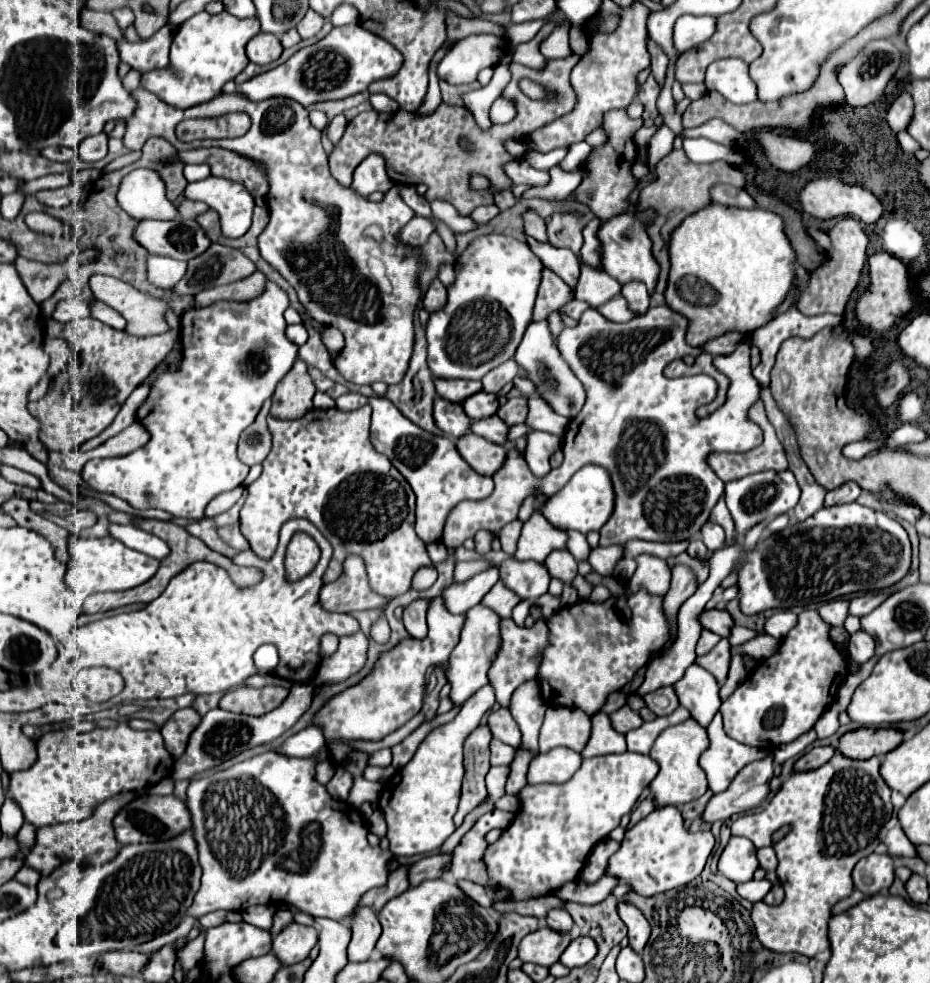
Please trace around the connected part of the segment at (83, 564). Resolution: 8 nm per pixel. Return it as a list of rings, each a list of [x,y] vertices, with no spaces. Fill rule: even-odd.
[[[72,536],[68,542],[68,552],[70,552],[70,562],[68,562],[68,572],[64,576],[64,582],[74,592],[94,594],[94,592],[130,590],[150,580],[158,570],[158,562],[154,558],[142,556],[140,552],[126,548],[122,542],[110,536],[104,536],[104,538]]]

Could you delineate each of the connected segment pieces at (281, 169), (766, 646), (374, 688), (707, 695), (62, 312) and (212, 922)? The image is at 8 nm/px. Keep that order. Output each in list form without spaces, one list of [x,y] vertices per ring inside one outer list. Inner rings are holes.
[[[136,88],[134,90],[136,110],[130,118],[124,120],[126,134],[122,138],[124,146],[128,150],[142,150],[144,142],[152,136],[160,136],[168,140],[176,150],[190,150],[190,148],[224,148],[230,152],[236,152],[244,158],[250,158],[252,162],[258,162],[264,168],[264,174],[268,178],[268,194],[266,194],[266,206],[270,212],[270,222],[258,236],[258,248],[260,256],[274,266],[298,292],[300,304],[306,308],[306,312],[324,326],[334,326],[344,334],[344,348],[338,352],[334,364],[338,372],[354,384],[372,384],[372,382],[384,382],[384,384],[396,384],[404,376],[404,370],[408,370],[408,358],[412,356],[412,310],[416,308],[416,298],[420,298],[420,290],[416,284],[416,276],[420,272],[420,262],[416,258],[416,250],[410,246],[404,246],[396,240],[396,232],[404,222],[410,222],[416,214],[412,208],[404,204],[400,198],[400,190],[394,184],[382,202],[370,202],[358,198],[352,188],[340,186],[328,170],[328,156],[322,154],[320,144],[320,130],[316,130],[308,120],[308,110],[300,106],[298,102],[292,102],[288,98],[270,98],[264,102],[244,102],[238,92],[234,94],[220,94],[216,100],[208,104],[198,104],[188,110],[178,110],[174,106],[164,104],[156,94]],[[234,112],[246,112],[252,120],[252,126],[248,134],[232,140],[194,140],[190,144],[184,144],[176,138],[174,130],[182,120],[188,118],[220,118]],[[370,228],[378,228],[382,232],[382,240],[376,240],[370,236]]]
[[[758,634],[756,638],[752,638],[740,646],[732,646],[730,650],[732,650],[732,654],[750,654],[756,660],[764,660],[776,652],[776,644],[780,644],[780,640],[774,640],[768,634]]]
[[[434,598],[432,602],[432,608],[428,610],[428,636],[418,640],[418,638],[406,638],[402,642],[398,642],[394,648],[386,650],[380,654],[378,662],[374,664],[372,672],[360,680],[356,686],[348,688],[336,696],[332,696],[312,718],[312,726],[320,728],[324,732],[324,738],[326,738],[326,746],[328,746],[328,752],[332,756],[332,764],[344,764],[348,754],[354,750],[350,746],[352,740],[366,740],[366,742],[378,742],[382,740],[384,736],[392,734],[394,730],[398,730],[400,726],[404,726],[414,714],[420,712],[422,708],[422,698],[424,698],[424,692],[426,692],[426,670],[434,664],[440,664],[440,662],[446,662],[450,652],[454,650],[456,642],[458,642],[458,636],[460,636],[460,630],[462,630],[462,624],[464,624],[464,616],[456,616],[456,614],[450,614],[444,606],[444,600],[442,598]]]
[[[692,664],[672,688],[680,706],[690,710],[692,718],[706,728],[722,704],[718,696],[720,684],[708,672],[700,670],[700,666]]]
[[[60,300],[52,312],[52,318],[58,322],[70,322],[70,320],[78,320],[78,318],[86,318],[88,306],[76,300]]]
[[[224,910],[210,912],[210,914],[206,914],[204,918],[200,918],[200,926],[218,926],[218,924],[224,922],[224,916],[226,916]]]

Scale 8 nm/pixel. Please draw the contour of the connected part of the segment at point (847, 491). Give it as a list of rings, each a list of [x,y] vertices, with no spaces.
[[[850,482],[850,484],[838,486],[836,490],[828,492],[828,494],[826,494],[826,502],[824,502],[824,506],[838,506],[838,504],[856,502],[860,494],[862,494],[860,486],[856,486],[856,484],[852,484],[852,482]]]

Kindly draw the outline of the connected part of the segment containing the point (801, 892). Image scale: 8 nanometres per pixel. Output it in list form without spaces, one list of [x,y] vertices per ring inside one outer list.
[[[834,754],[824,766],[810,772],[796,772],[792,774],[776,792],[776,796],[770,800],[770,804],[752,814],[740,816],[732,824],[732,836],[744,836],[751,840],[756,849],[762,846],[772,846],[772,834],[784,826],[790,824],[792,832],[782,838],[778,844],[774,844],[776,856],[778,856],[778,868],[776,876],[780,886],[784,888],[786,896],[784,902],[778,906],[768,906],[768,910],[752,910],[752,922],[754,932],[760,944],[772,952],[780,954],[802,954],[808,958],[816,958],[825,963],[831,956],[830,942],[826,938],[828,920],[832,916],[832,908],[836,902],[848,898],[854,890],[852,884],[852,868],[854,864],[872,854],[874,848],[880,844],[880,830],[892,816],[892,802],[890,802],[890,788],[880,776],[880,758],[872,756],[870,760],[850,760],[842,758],[842,754]]]

